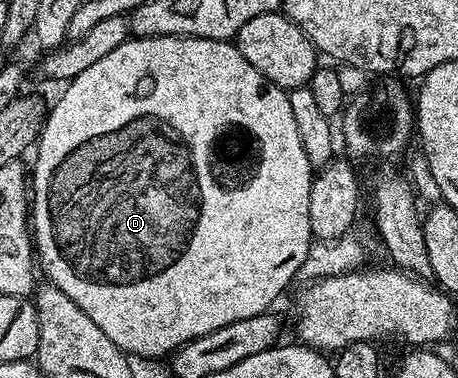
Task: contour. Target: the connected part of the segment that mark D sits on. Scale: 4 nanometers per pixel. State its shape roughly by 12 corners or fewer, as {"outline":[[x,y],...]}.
{"outline":[[127,39],[49,106],[32,242],[123,353],[312,244],[289,92]]}

